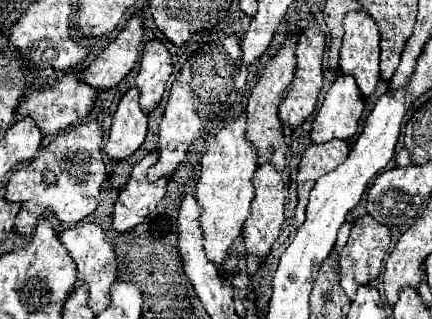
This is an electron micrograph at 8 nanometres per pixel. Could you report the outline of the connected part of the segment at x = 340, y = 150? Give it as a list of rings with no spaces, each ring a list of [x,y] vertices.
[[[330,141],[322,145],[310,145],[302,155],[298,165],[298,207],[296,207],[296,227],[304,223],[304,211],[308,205],[308,193],[320,175],[334,171],[348,157],[346,141]]]

